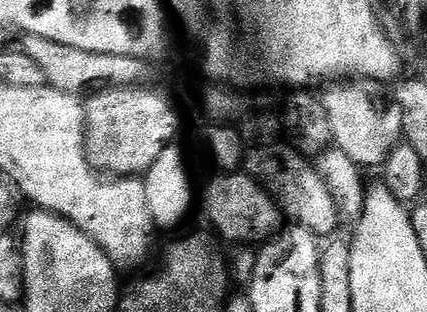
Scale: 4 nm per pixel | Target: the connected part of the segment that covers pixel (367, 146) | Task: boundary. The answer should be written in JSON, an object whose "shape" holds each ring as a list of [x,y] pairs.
{"shape":[[[349,78],[344,82],[333,82],[324,89],[322,100],[331,119],[334,145],[343,150],[360,168],[382,167],[390,153],[402,139],[403,116],[396,103],[390,103],[388,110],[379,108],[377,99],[381,92],[376,83],[364,78]]]}

